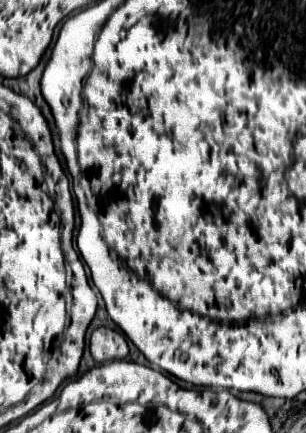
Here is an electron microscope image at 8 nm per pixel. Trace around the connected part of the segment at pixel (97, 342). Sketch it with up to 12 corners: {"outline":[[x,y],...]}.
{"outline":[[100,326],[90,336],[96,362],[122,360],[128,344],[120,332]]}

